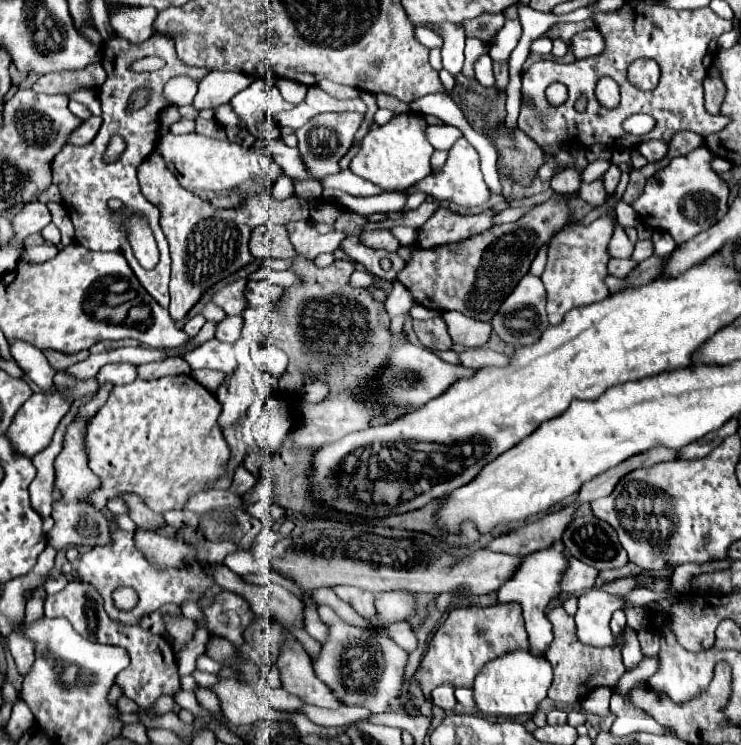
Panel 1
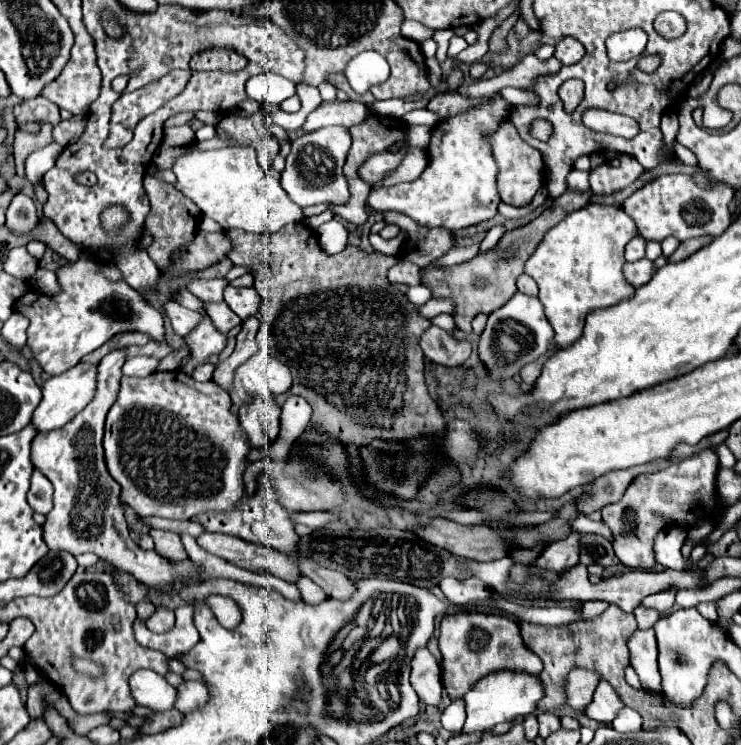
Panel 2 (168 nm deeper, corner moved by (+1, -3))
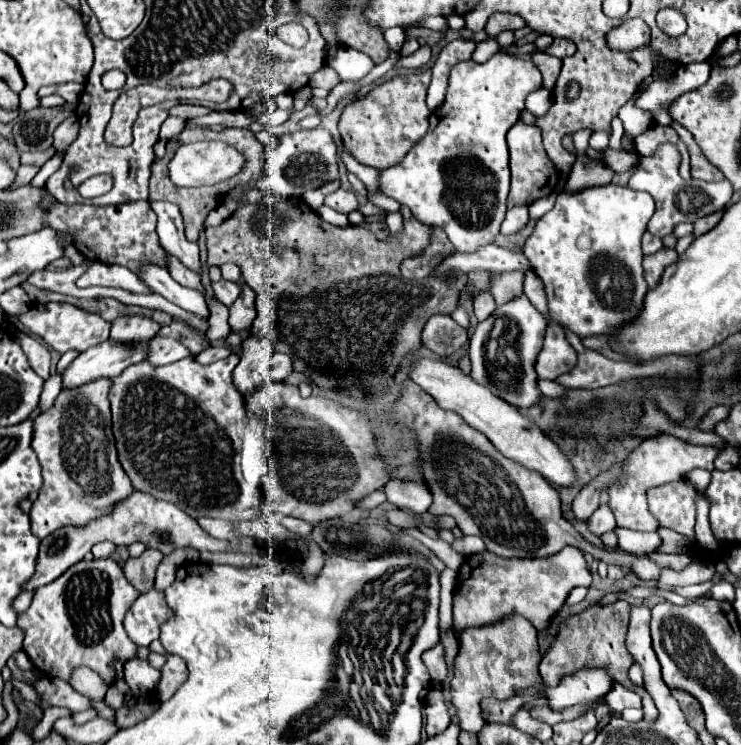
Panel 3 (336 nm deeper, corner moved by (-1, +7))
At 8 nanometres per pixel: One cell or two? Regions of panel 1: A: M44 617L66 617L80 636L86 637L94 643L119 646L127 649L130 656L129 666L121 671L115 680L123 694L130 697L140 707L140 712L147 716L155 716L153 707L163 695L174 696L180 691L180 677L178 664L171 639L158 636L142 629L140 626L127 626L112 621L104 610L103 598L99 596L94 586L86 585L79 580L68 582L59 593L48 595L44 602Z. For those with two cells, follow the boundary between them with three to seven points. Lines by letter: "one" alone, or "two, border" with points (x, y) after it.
A: one

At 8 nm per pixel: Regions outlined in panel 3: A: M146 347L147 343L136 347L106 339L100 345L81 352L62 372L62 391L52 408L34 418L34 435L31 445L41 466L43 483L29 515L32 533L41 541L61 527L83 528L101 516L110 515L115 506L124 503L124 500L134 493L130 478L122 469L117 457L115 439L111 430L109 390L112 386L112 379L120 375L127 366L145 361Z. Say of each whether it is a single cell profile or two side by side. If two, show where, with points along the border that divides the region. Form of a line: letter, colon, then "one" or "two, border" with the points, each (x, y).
A: two, border (111, 379), (102, 377), (62, 390)

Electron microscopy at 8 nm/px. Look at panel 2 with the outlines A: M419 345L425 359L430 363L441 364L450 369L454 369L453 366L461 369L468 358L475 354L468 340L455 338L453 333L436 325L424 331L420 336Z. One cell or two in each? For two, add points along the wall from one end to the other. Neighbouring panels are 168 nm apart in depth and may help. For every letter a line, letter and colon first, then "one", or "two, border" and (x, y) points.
A: one

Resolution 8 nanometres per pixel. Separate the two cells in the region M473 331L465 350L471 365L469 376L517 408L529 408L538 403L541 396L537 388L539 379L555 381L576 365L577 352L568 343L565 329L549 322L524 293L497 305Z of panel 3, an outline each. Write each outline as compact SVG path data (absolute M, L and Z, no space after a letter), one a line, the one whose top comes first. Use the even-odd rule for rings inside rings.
M524 293L512 301L497 305L486 320L477 324L469 337L465 350L471 365L469 376L514 407L529 408L538 403L541 392L537 388L539 378L535 362L549 323Z
M550 322L535 362L538 378L555 381L560 375L571 372L576 361L577 352L568 343L565 329Z

